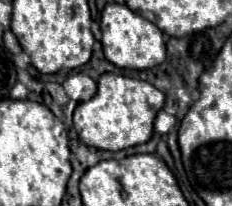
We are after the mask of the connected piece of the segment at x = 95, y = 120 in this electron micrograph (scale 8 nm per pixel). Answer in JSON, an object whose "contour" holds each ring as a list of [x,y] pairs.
{"contour":[[[103,73],[99,77],[95,97],[77,105],[73,123],[85,145],[105,151],[121,151],[127,147],[147,143],[151,139],[153,121],[157,111],[163,107],[163,103],[165,103],[165,95],[147,81],[131,79],[115,73]]]}

